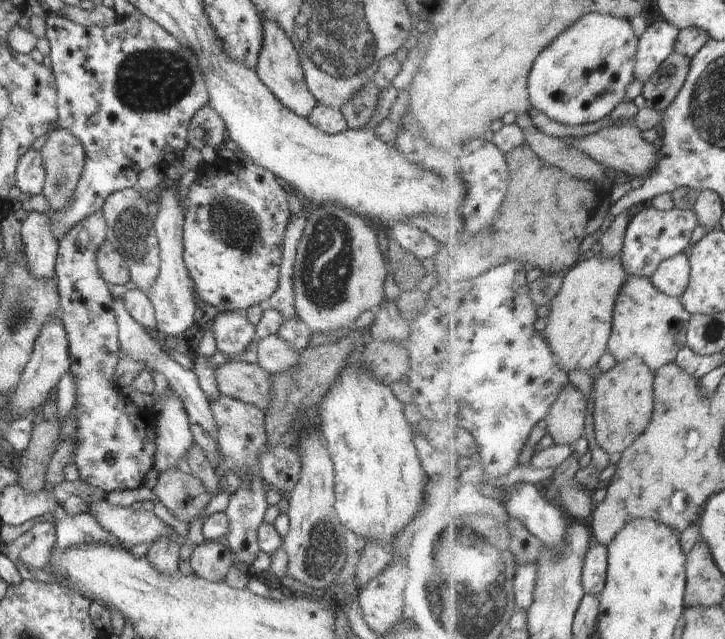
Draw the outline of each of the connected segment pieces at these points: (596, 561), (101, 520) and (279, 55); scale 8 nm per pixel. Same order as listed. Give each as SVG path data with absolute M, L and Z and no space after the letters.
M598 543L591 548L585 564L583 583L587 594L601 596L607 587L610 568L610 550L607 545Z
M106 499L90 500L88 506L88 513L98 521L98 524L100 524L106 532L113 534L120 544L131 546L144 543L150 546L151 542L154 542L157 538L160 538L162 535L168 535L178 543L180 549L186 539L181 538L178 533L174 532L154 511L147 511L143 508L134 510L131 507L111 505Z
M262 14L260 16L263 20L264 36L259 62L255 69L256 75L285 108L297 116L307 118L318 103L308 91L299 54L296 53L293 42L289 40L288 35L279 27L277 22Z

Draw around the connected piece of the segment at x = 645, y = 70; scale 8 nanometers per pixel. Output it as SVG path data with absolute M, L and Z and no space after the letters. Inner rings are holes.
M667 19L652 23L640 39L636 79L647 83L676 52L681 28Z

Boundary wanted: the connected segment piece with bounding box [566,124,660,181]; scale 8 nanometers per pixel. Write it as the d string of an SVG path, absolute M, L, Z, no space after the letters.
M616 124L612 128L604 128L591 135L574 138L572 142L568 140L566 143L588 154L598 163L602 164L602 166L613 168L614 170L618 170L618 172L624 172L630 177L637 176L642 181L648 177L652 168L657 168L660 164L658 162L658 150L656 150L656 146L642 136L642 131L636 124L634 126L628 124L618 126Z

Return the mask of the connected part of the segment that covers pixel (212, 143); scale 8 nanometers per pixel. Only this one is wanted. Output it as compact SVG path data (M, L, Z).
M209 105L200 108L188 128L189 146L201 150L204 146L219 149L227 144L227 129L220 116Z

